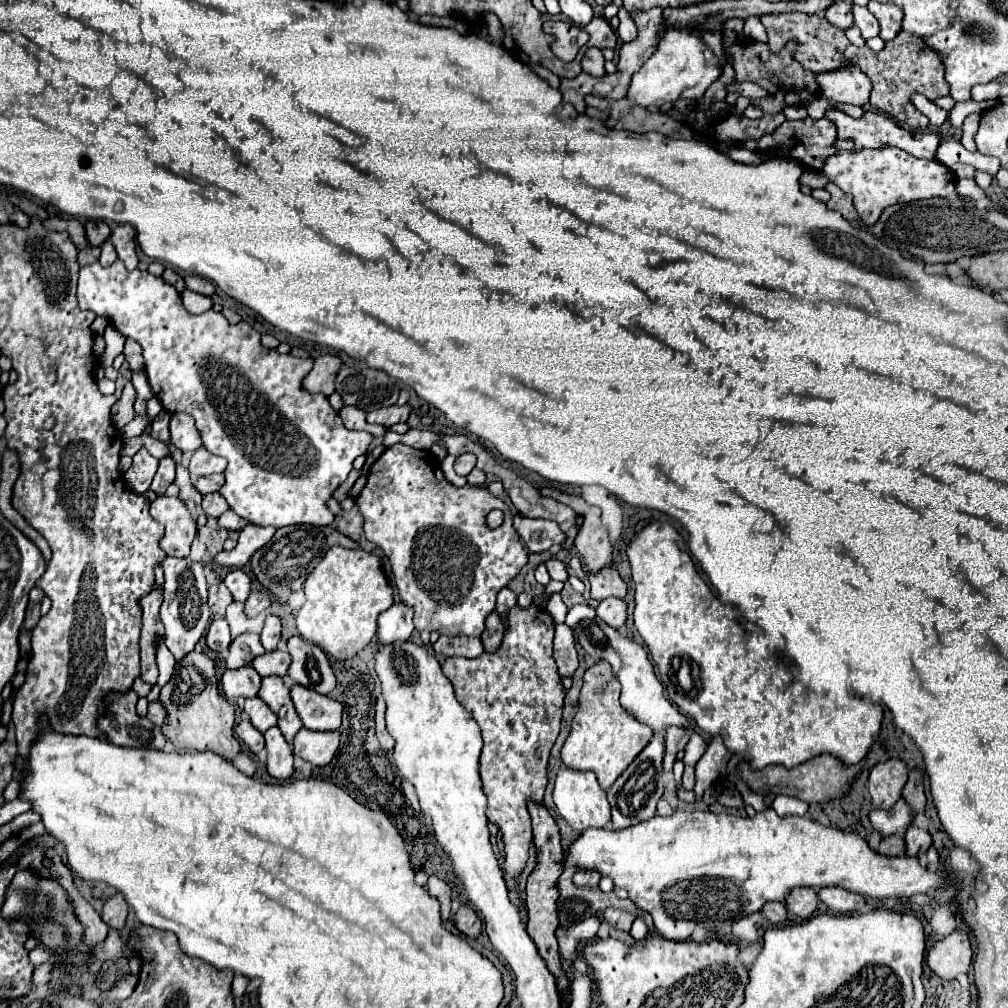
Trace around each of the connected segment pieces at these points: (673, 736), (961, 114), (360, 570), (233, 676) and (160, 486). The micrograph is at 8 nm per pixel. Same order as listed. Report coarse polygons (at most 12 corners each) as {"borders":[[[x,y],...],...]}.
{"borders":[[[686,727],[666,729],[663,769],[672,772],[676,753],[686,747]],[[997,100],[957,102],[949,114],[955,129],[970,113],[983,113]],[[332,547],[308,575],[296,627],[340,661],[376,635],[408,641],[380,559]],[[246,665],[226,669],[220,683],[226,697],[254,697],[260,675]],[[162,457],[150,489],[164,495],[176,463]]]}

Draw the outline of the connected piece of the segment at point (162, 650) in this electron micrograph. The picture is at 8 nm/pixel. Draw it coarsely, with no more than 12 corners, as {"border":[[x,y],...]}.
{"border":[[162,639],[156,641],[158,685],[166,685],[174,673],[172,653]]}

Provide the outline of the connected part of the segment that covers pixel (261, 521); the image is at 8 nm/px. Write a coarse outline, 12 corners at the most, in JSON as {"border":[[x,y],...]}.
{"border":[[120,259],[78,305],[142,345],[168,413],[262,527],[330,525],[368,451],[314,359]]}

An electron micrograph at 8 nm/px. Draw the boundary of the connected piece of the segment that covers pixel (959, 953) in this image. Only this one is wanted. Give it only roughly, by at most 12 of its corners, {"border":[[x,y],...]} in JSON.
{"border":[[960,929],[936,941],[928,967],[946,981],[968,973],[968,933]]}

